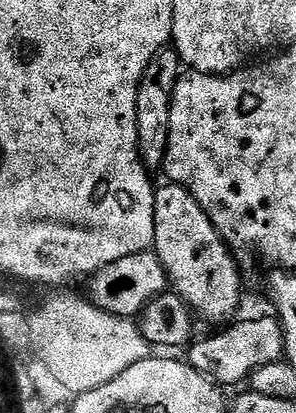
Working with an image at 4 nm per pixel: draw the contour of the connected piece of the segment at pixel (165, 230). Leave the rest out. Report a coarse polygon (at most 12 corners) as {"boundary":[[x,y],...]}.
{"boundary":[[154,194],[152,251],[199,318],[242,301],[235,256],[204,207]]}

